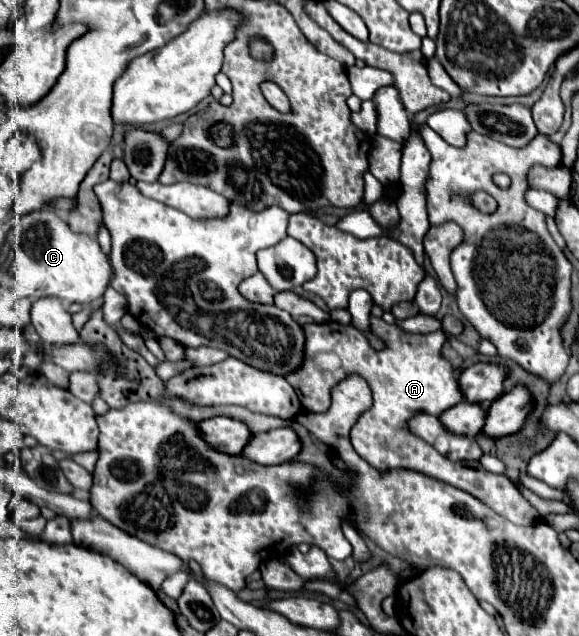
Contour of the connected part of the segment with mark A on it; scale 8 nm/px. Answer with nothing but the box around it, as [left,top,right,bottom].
[285,317,539,525]

